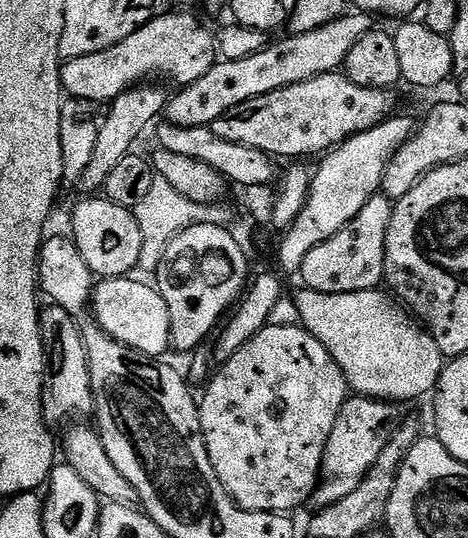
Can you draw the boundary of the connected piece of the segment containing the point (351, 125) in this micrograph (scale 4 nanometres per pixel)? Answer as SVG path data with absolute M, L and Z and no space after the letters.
M335 72L244 100L244 104L236 104L232 112L220 116L212 129L220 140L248 144L248 148L256 148L278 160L306 160L302 158L309 154L325 155L350 137L391 117L396 110L394 93L393 89L360 88L360 84L352 84L345 73Z

